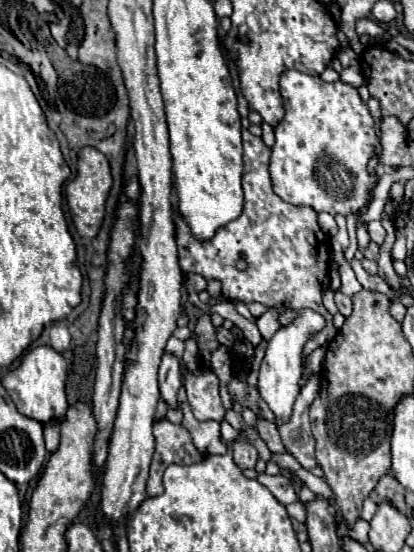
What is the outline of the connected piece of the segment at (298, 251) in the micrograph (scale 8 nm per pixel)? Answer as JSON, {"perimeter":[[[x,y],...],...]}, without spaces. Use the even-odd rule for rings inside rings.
{"perimeter":[[[242,130],[244,142],[244,210],[240,218],[228,222],[212,240],[192,240],[188,224],[174,216],[176,222],[176,242],[178,258],[183,273],[202,274],[206,280],[222,282],[222,296],[230,302],[260,302],[266,308],[278,308],[280,326],[292,324],[298,312],[312,308],[320,312],[326,320],[326,326],[316,332],[304,346],[302,358],[306,360],[320,344],[334,338],[336,330],[332,326],[332,314],[322,306],[322,292],[328,288],[330,272],[330,236],[318,226],[314,208],[292,206],[274,194],[268,174],[270,148],[262,138]],[[244,260],[246,270],[238,270],[236,262]]]}

